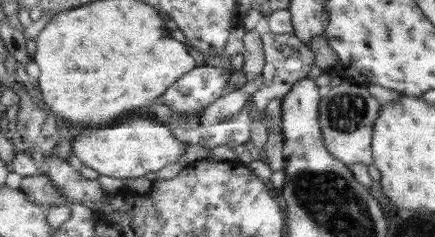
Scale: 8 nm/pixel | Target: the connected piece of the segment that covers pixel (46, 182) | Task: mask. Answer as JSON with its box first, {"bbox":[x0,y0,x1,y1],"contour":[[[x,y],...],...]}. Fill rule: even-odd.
{"bbox":[20,175,70,208],"contour":[[[48,175],[22,176],[20,188],[30,201],[45,208],[54,205],[70,206],[68,198],[60,188],[54,186],[54,180]]]}

